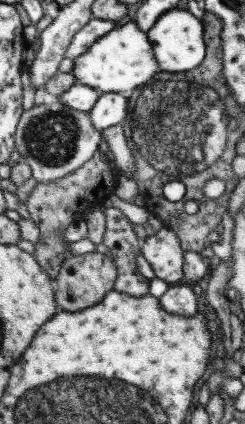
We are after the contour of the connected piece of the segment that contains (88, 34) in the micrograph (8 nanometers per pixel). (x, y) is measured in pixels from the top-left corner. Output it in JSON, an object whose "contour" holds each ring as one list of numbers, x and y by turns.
{"contour":[[91,17,90,20,76,31,69,42,67,51,65,51,65,59,75,59,79,55,83,55,90,45,105,35,108,31,120,25,121,21,101,21,100,19]]}

